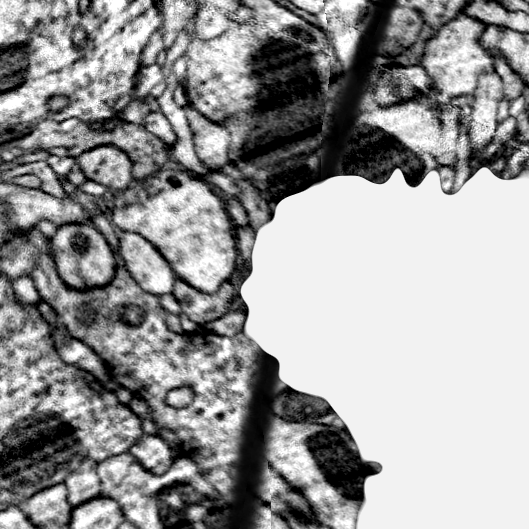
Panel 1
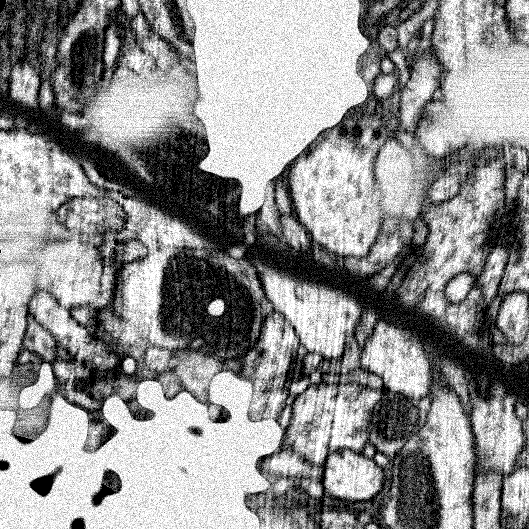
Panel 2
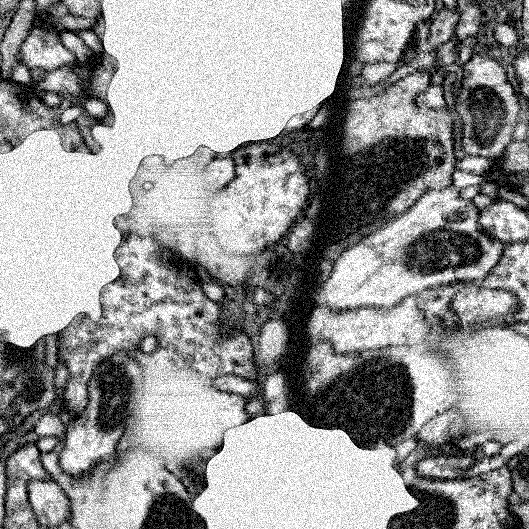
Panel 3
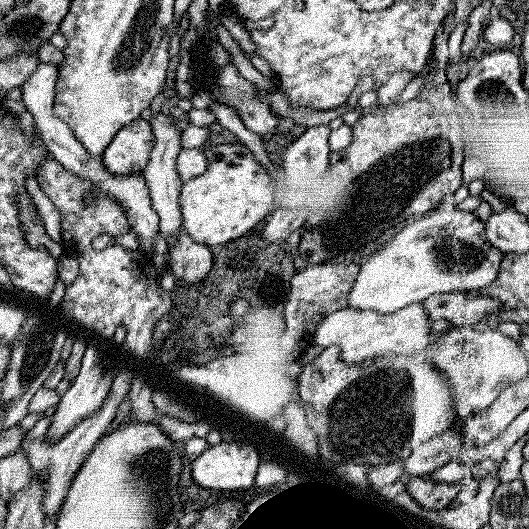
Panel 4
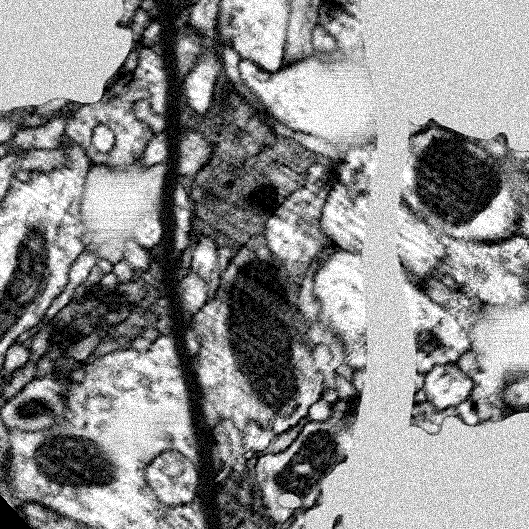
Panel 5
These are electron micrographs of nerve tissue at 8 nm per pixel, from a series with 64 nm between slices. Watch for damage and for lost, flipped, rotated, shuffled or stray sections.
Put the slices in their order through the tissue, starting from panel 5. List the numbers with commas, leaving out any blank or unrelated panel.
5, 4, 3, 2, 1

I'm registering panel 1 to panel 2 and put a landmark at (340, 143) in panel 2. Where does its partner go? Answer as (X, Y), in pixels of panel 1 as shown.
(153, 196)

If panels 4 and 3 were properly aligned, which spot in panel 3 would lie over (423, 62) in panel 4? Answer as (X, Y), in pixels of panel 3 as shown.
(405, 59)

